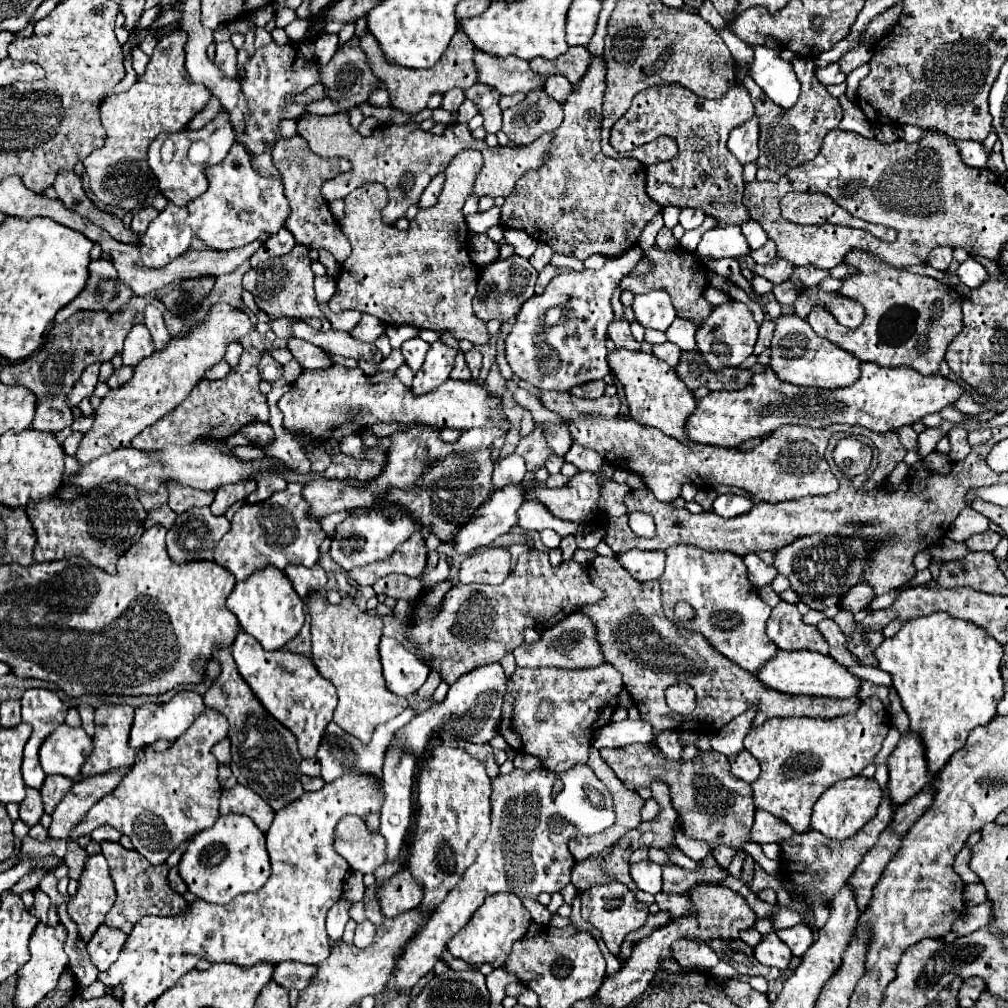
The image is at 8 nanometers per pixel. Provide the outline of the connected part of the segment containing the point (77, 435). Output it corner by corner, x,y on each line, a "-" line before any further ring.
74,432
65,439
62,443
62,447
66,455
73,456
76,453
83,435
84,433
82,432

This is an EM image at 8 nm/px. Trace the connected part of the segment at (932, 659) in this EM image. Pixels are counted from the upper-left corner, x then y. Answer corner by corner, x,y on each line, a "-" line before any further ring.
932,613
928,617
904,623
892,639
884,639
874,655
878,659
878,667
892,677
892,687
896,689
902,707
910,717
910,729
922,739
926,765
932,775
936,775
946,765
954,751
964,747
968,733
974,727
986,725
996,717
996,707
1004,695
1000,677
1002,645
990,639
984,629
976,627
974,623
954,619
946,613

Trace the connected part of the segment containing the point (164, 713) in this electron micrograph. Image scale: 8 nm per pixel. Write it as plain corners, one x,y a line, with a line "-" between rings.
194,691
178,693
170,703
164,705
142,705
132,721
130,747
146,747
156,739
174,741
194,723
196,715
204,713
204,709
202,697

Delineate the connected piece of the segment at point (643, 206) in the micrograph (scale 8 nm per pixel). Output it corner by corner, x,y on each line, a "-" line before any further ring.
592,55
592,67
584,73
566,101
562,101
564,121
554,131
552,151
542,165
542,171
528,171
518,183
514,193
504,201
500,213
500,225
510,229
520,229
528,233
534,241
546,243
554,253
570,255
580,261
600,253
604,257
616,257
636,245
638,235
654,219
662,207
652,201
646,193
646,167
636,159
612,159
606,157
600,149
600,121
602,121
602,95
606,89
604,83
604,61
598,55

